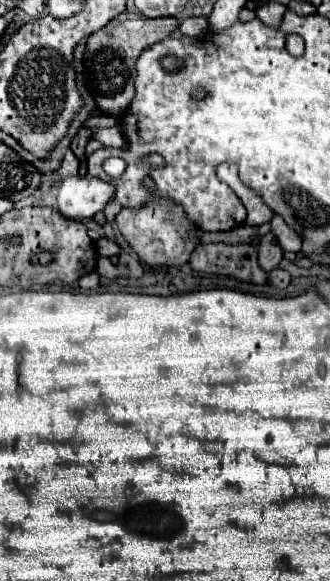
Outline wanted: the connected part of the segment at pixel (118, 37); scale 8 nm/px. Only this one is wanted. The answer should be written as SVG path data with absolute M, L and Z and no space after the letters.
M134 17L134 19L114 19L104 29L92 33L88 37L86 45L86 83L90 93L94 95L98 107L108 115L120 115L128 105L132 103L134 95L134 77L136 77L136 59L140 57L140 51L144 47L150 47L154 43L160 43L162 39L170 37L174 31L178 31L180 21L172 17L158 17L158 19L146 19L146 17Z

